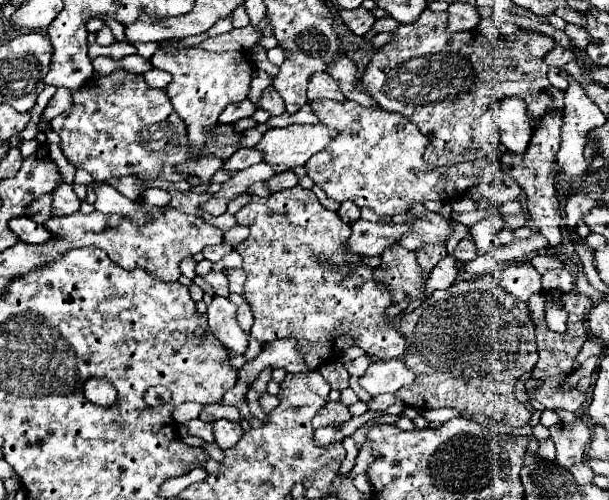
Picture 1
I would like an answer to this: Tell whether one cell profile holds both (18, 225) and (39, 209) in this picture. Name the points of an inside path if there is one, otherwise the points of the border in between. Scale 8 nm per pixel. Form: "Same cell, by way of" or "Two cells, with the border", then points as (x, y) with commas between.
Two cells, with the border (24, 216), (30, 217), (31, 219), (33, 219), (33, 221), (35, 221), (35, 223), (38, 223), (39, 225), (44, 225)

